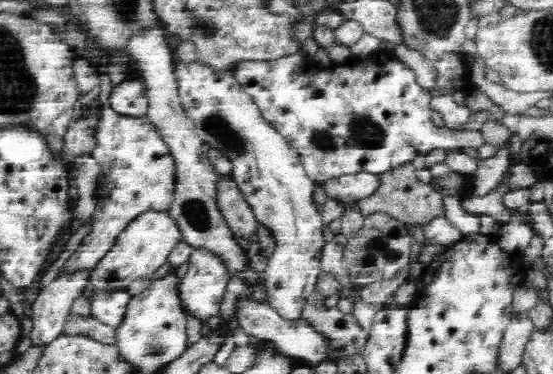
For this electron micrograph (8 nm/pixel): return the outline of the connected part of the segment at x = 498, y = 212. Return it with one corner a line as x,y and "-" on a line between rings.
501,185
498,189
493,189
489,194
467,197
465,201
461,201
461,207
469,214
491,216
499,225
505,225
511,218
511,212
503,204
503,197
509,191
509,188

